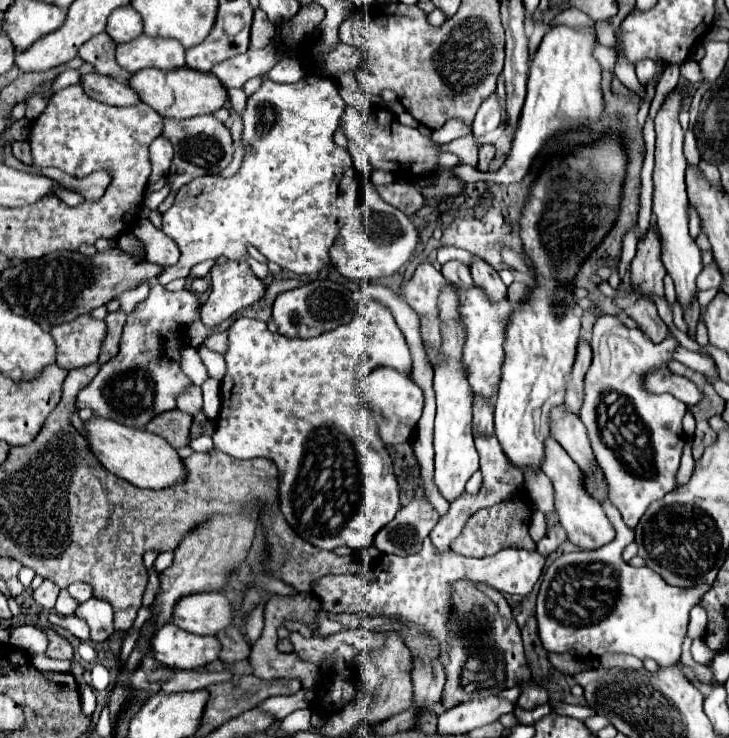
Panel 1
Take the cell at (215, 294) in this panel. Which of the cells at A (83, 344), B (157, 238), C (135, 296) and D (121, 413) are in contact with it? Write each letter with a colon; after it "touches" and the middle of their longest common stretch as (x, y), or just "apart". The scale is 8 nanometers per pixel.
A: apart
B: apart
C: apart
D: touches (198, 312)

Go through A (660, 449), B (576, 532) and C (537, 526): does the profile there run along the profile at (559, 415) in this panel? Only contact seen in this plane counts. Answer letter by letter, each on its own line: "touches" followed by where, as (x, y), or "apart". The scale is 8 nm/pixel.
A: touches (589, 440)
B: touches (567, 453)
C: apart

